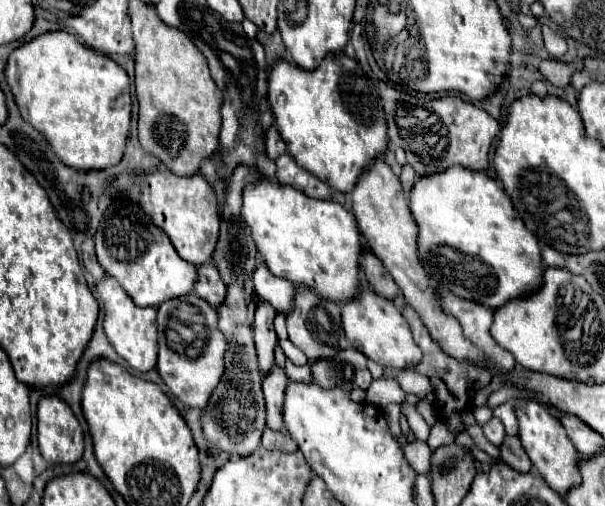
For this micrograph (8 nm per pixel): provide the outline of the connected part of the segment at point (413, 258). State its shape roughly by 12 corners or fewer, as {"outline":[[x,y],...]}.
{"outline":[[375,158],[351,192],[365,244],[449,356],[479,362],[435,300],[399,176]]}

